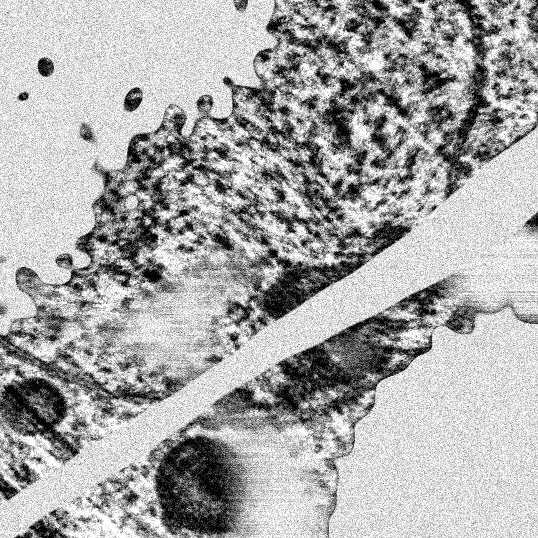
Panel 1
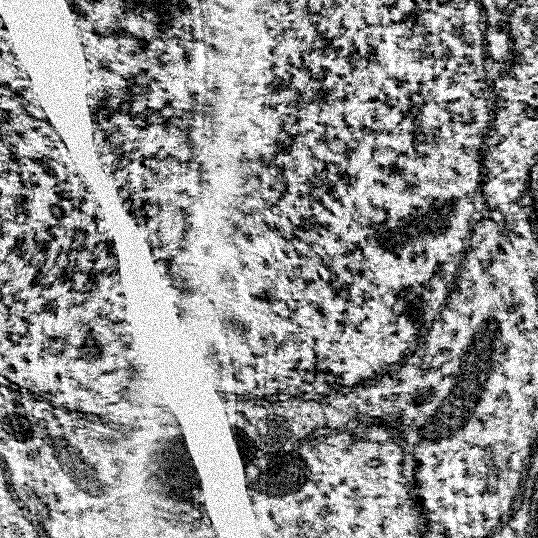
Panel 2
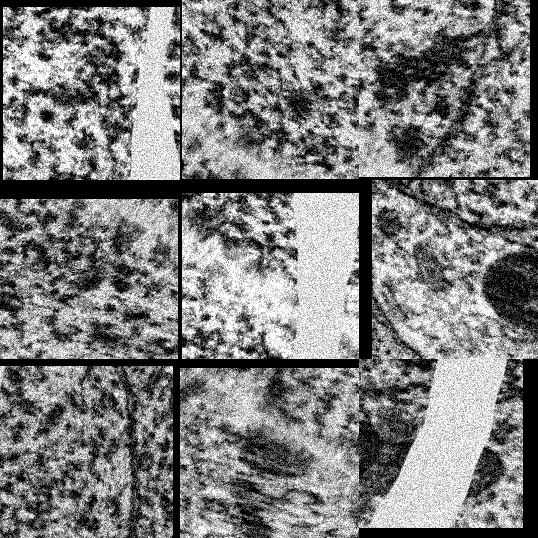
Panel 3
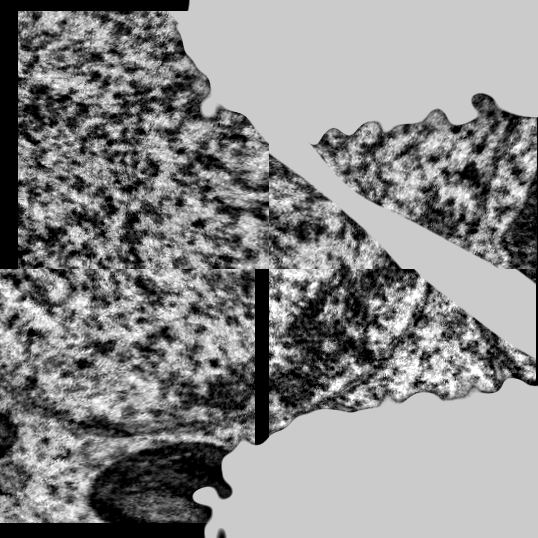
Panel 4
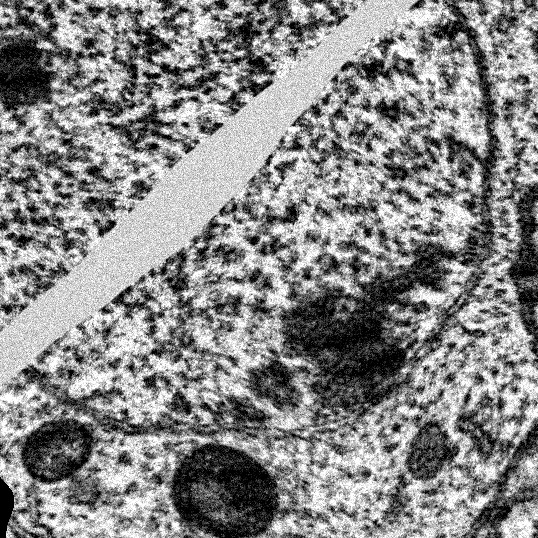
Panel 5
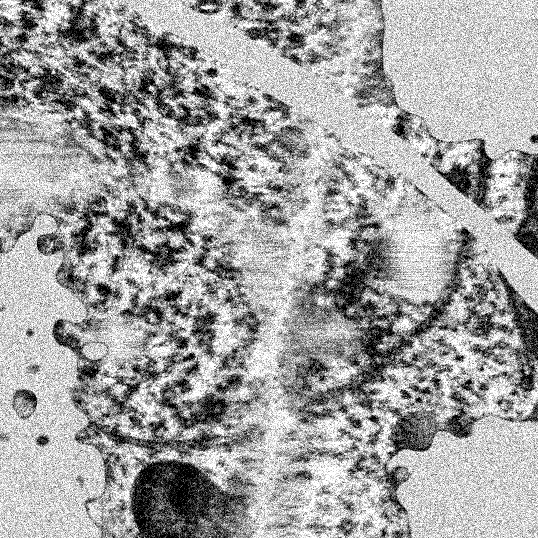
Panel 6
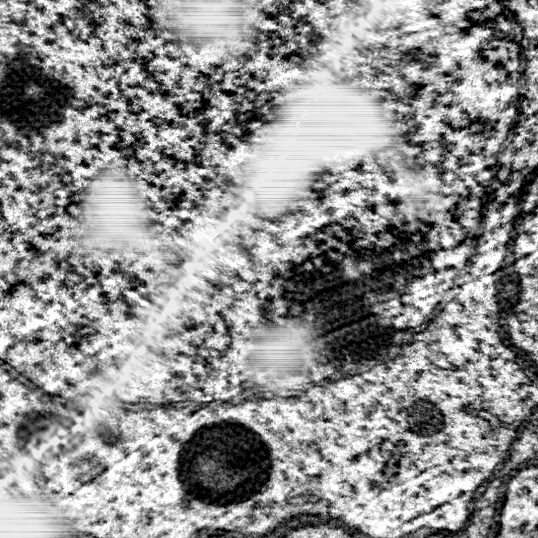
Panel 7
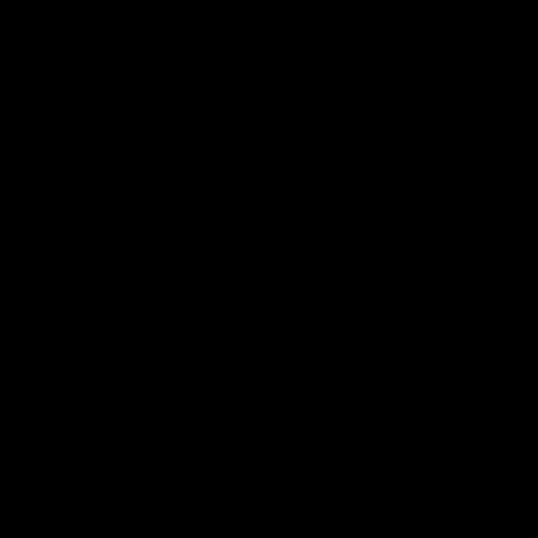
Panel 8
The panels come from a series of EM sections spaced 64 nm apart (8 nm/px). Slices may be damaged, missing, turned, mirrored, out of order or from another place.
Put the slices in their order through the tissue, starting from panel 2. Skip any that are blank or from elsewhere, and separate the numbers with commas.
2, 3, 6, 4, 1, 5, 7

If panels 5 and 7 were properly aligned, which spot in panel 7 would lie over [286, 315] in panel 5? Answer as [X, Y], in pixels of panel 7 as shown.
[282, 281]

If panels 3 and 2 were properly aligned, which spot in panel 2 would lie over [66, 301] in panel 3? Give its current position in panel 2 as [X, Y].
[60, 307]

